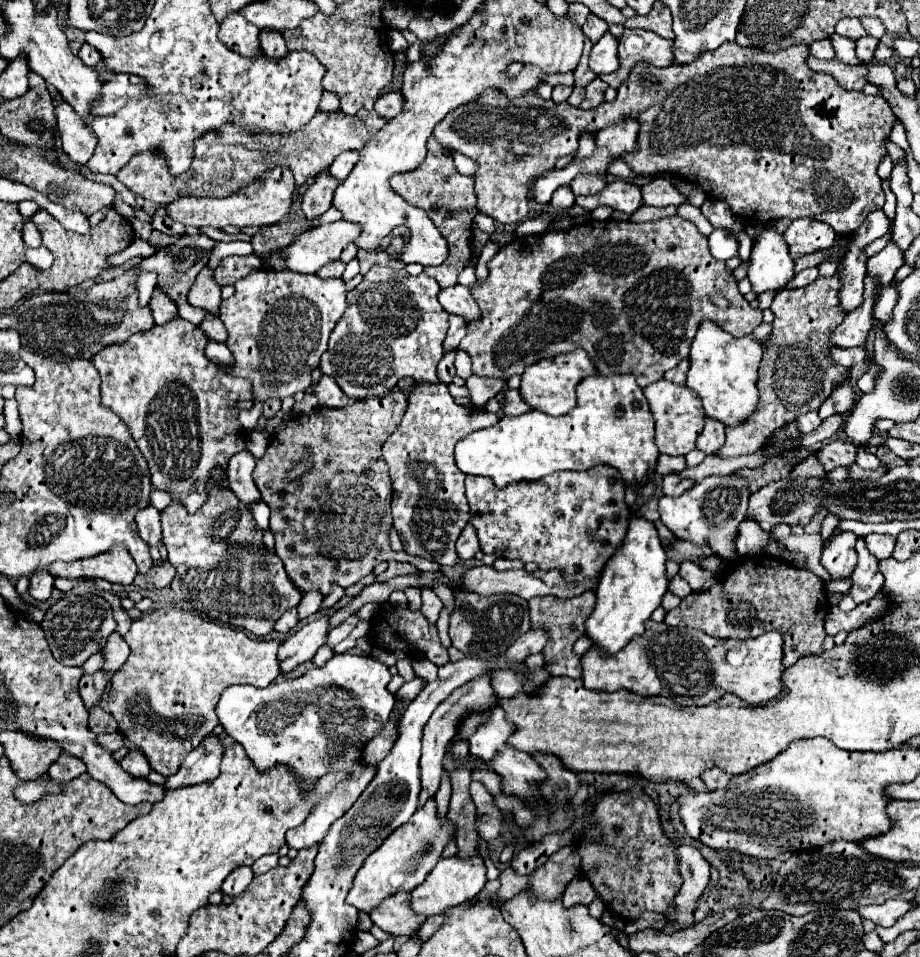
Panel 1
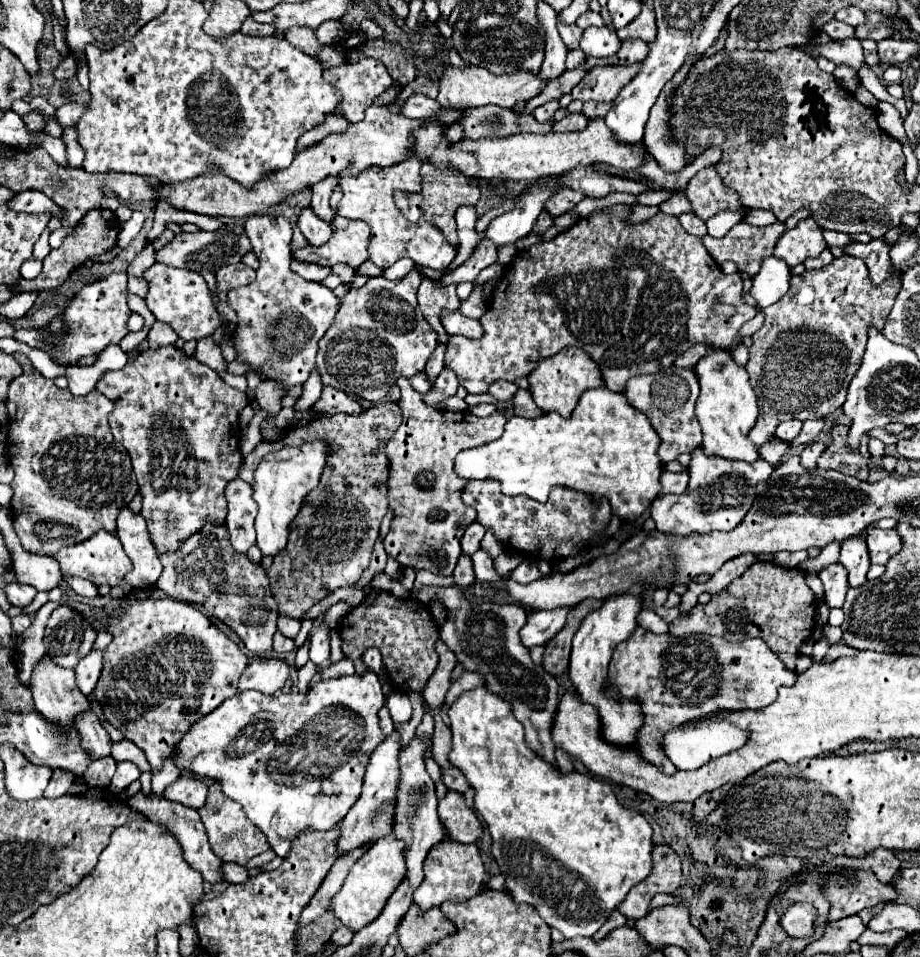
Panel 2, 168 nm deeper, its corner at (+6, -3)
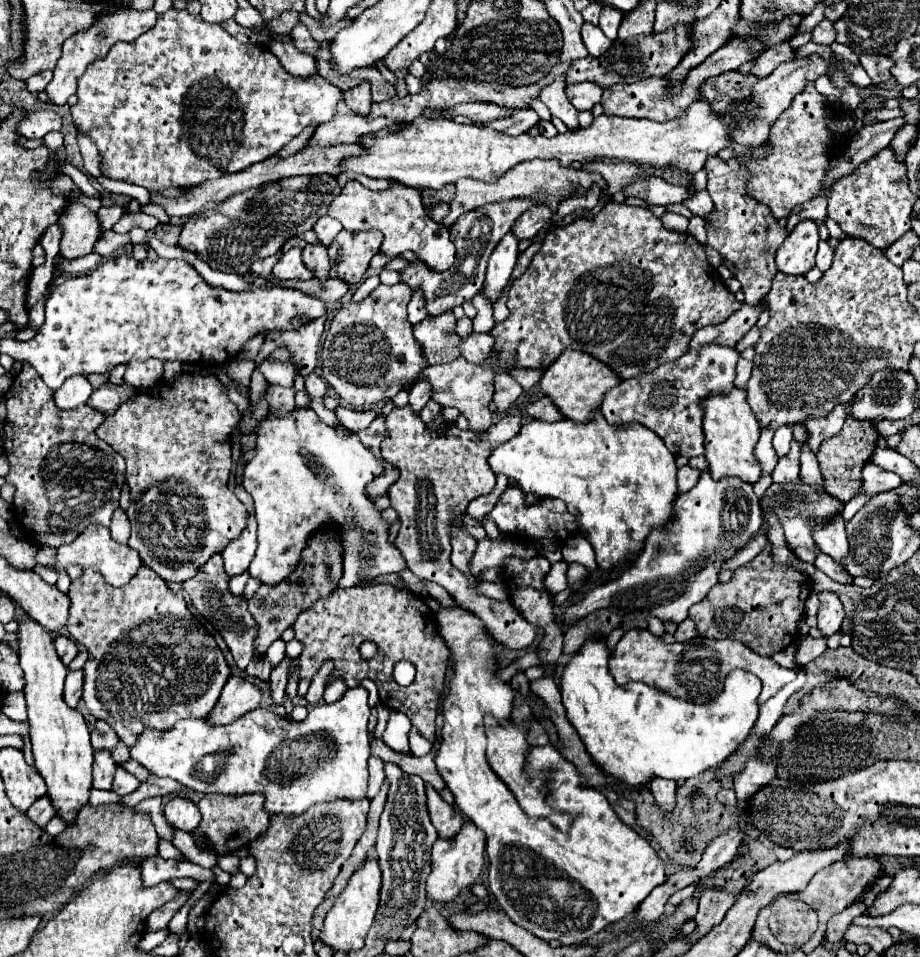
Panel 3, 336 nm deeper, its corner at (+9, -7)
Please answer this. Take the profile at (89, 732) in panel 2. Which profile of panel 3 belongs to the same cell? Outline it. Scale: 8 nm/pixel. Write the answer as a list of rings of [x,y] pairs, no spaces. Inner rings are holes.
[[[108,749],[94,751],[94,763],[92,763],[92,775],[94,775],[94,787],[96,789],[110,789],[114,779],[116,763]]]

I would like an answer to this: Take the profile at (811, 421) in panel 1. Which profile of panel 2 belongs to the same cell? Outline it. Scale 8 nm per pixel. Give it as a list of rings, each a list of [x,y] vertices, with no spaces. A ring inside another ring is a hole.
[[[785,421],[785,423],[781,423],[777,429],[775,429],[775,435],[779,437],[779,439],[783,439],[783,441],[791,441],[791,439],[795,439],[797,435],[799,435],[799,431],[801,431],[801,421]]]

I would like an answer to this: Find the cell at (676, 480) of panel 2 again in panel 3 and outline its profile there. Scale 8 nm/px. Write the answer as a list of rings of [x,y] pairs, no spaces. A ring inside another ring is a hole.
[[[680,467],[678,469],[678,493],[686,493],[686,491],[690,491],[694,485],[696,485],[696,479],[698,479],[698,475],[700,475],[700,471],[696,471],[696,469],[692,469],[692,467]]]

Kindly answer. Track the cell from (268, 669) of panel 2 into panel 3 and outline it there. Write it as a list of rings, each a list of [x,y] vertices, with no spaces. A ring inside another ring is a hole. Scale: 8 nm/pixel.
[[[232,675],[224,685],[224,691],[220,695],[220,701],[216,703],[216,709],[212,709],[212,715],[208,715],[208,719],[216,725],[232,723],[240,715],[260,707],[262,697],[264,697],[262,689],[256,687],[250,679]]]

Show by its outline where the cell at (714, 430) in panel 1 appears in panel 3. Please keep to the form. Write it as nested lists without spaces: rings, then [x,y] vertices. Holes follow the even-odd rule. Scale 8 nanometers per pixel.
[[[702,471],[698,483],[688,493],[680,493],[672,501],[672,519],[668,519],[664,527],[654,527],[650,531],[644,543],[644,551],[628,571],[624,571],[618,579],[594,587],[564,605],[564,615],[560,619],[562,629],[572,627],[576,619],[582,619],[598,609],[608,609],[618,617],[622,617],[624,621],[634,621],[640,617],[650,619],[650,615],[662,621],[668,619],[674,623],[684,621],[688,617],[688,609],[694,603],[702,601],[708,595],[708,591],[718,583],[720,565],[726,559],[730,559],[738,549],[742,549],[750,541],[750,537],[760,529],[760,525],[762,525],[762,511],[750,483],[742,481],[740,477],[722,477],[720,481],[714,481],[710,471]]]

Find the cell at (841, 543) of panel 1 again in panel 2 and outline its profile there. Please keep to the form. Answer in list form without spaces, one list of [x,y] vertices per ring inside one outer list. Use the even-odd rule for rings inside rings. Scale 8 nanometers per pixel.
[[[839,563],[829,565],[819,573],[819,579],[825,585],[825,605],[829,609],[833,607],[843,607],[845,595],[847,595],[847,571]]]

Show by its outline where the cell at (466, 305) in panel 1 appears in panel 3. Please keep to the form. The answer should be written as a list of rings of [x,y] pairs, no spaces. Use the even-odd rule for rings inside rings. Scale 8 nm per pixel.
[[[470,333],[468,337],[460,339],[460,353],[472,363],[482,363],[488,357],[492,345],[494,339],[490,333]]]

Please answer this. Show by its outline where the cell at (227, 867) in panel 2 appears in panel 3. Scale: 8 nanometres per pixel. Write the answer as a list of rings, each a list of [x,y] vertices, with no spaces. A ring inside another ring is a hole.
[[[148,857],[142,861],[142,879],[144,885],[156,885],[160,881],[170,881],[176,877],[192,877],[198,881],[216,881],[216,875],[212,869],[204,869],[200,865],[194,865],[192,861],[166,861],[162,857]]]

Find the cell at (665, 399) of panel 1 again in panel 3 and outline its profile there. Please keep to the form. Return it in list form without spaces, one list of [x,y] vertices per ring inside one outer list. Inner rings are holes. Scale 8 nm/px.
[[[700,347],[696,351],[686,351],[680,359],[656,367],[652,373],[638,375],[636,379],[622,381],[612,387],[602,401],[602,415],[610,425],[638,421],[656,435],[662,437],[666,447],[674,455],[698,457],[704,455],[704,435],[702,435],[702,407],[700,399],[712,391],[728,393],[734,389],[734,369],[740,353],[736,347]]]

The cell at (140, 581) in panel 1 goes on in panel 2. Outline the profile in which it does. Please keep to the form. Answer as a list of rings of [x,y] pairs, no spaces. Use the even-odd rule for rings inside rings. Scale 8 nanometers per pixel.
[[[123,509],[117,515],[117,537],[133,561],[133,571],[125,577],[131,587],[151,587],[157,583],[163,567],[151,545],[147,523],[139,513]]]

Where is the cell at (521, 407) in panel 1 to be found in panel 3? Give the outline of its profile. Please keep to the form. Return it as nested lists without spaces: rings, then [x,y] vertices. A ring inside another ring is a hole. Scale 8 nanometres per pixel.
[[[538,397],[536,401],[530,401],[524,407],[524,415],[530,419],[538,419],[538,421],[558,421],[560,411],[552,405],[552,401],[548,397]]]

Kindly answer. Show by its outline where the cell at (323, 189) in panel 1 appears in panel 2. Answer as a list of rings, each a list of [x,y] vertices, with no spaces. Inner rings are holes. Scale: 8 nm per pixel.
[[[305,207],[305,209],[301,211],[299,221],[297,221],[297,227],[301,229],[301,233],[303,233],[303,237],[307,239],[307,243],[313,245],[313,247],[319,247],[319,245],[327,243],[327,241],[331,239],[331,235],[333,235],[331,227],[329,227],[323,219],[319,219],[319,217],[311,211],[311,207]]]

